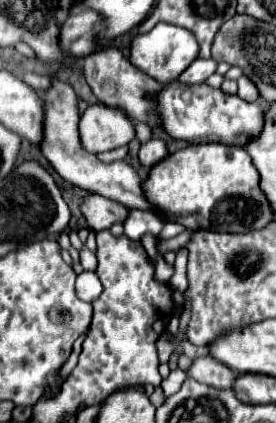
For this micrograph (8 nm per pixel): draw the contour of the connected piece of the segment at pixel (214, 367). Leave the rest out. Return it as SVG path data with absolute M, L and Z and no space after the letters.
M199 357L197 361L193 361L187 375L193 377L195 381L205 383L215 389L231 389L235 383L235 377L237 377L235 371L231 375L229 367L225 367L223 363L211 359L211 357Z

